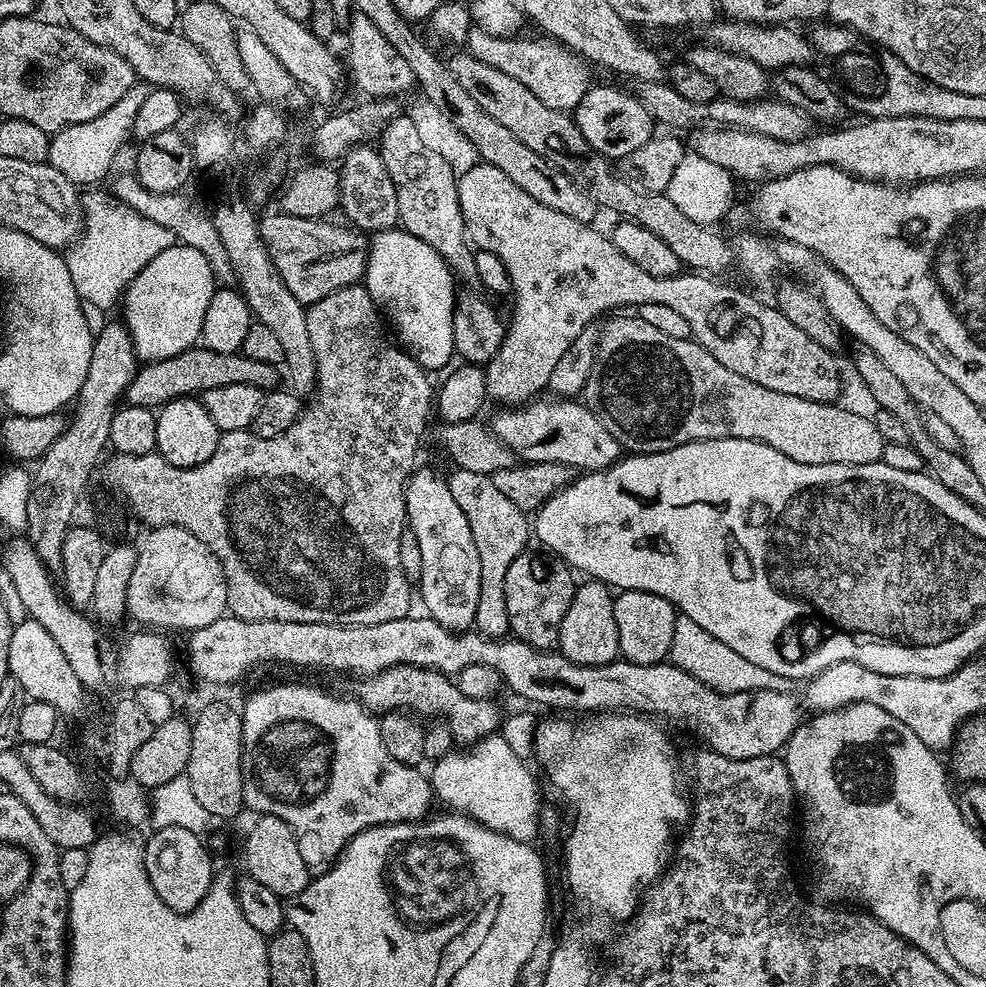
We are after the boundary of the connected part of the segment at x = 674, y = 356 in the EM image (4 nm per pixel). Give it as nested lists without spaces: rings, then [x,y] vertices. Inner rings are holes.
[[[616,314],[609,320],[612,321],[600,328],[600,341],[596,347],[594,366],[590,370],[590,378],[584,384],[582,400],[602,422],[602,426],[606,426],[606,430],[610,430],[610,434],[614,434],[614,438],[618,438],[621,449],[632,454],[665,452],[666,450],[674,450],[678,446],[686,446],[703,440],[738,438],[739,440],[762,442],[766,446],[774,446],[774,450],[778,450],[778,454],[786,454],[786,458],[794,458],[794,462],[806,462],[807,464],[875,464],[880,460],[885,443],[882,434],[878,434],[878,426],[871,415],[863,416],[860,412],[851,412],[848,408],[839,408],[839,403],[836,402],[819,404],[818,402],[810,402],[806,398],[794,398],[794,394],[781,394],[779,390],[769,390],[766,386],[758,386],[758,382],[750,382],[750,378],[742,378],[742,374],[734,374],[734,370],[722,366],[722,362],[718,362],[718,358],[714,358],[714,354],[710,354],[695,340],[691,338],[687,340],[670,338],[670,334],[661,334],[655,326],[649,326],[647,322],[642,322],[639,315]]]

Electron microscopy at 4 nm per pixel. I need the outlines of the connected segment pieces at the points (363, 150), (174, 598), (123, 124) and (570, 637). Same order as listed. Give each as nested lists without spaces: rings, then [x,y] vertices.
[[[359,146],[345,152],[338,164],[340,173],[339,211],[351,227],[364,234],[385,232],[399,225],[398,197],[394,182],[386,172],[379,151],[372,146]]]
[[[162,526],[153,528],[147,533],[141,544],[138,544],[134,574],[130,574],[130,590],[126,590],[127,615],[141,620],[141,625],[152,630],[168,630],[164,628],[188,628],[195,630],[202,626],[210,626],[218,617],[225,615],[228,599],[226,598],[226,582],[222,574],[222,566],[218,558],[190,530],[182,530],[182,526]]]
[[[138,82],[125,96],[118,98],[118,102],[114,102],[114,106],[106,110],[106,114],[98,114],[98,118],[90,118],[90,122],[78,122],[78,126],[66,126],[55,133],[48,141],[47,163],[52,164],[54,170],[66,174],[66,178],[70,178],[72,184],[99,185],[99,180],[111,170],[120,147],[129,142],[134,120],[149,91],[147,83]]]
[[[591,578],[585,579],[577,587],[574,598],[570,602],[570,610],[566,610],[566,618],[560,623],[558,651],[570,662],[582,666],[602,666],[620,656],[618,646],[618,626],[614,622],[613,589]]]

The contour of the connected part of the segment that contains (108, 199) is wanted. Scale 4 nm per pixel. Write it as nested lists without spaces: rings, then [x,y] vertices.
[[[92,188],[81,195],[84,222],[81,233],[65,251],[67,270],[81,301],[100,310],[110,309],[121,299],[124,288],[163,250],[176,244],[176,234],[142,216],[109,191]]]

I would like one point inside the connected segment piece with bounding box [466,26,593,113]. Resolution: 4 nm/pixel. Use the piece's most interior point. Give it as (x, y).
(557, 76)

